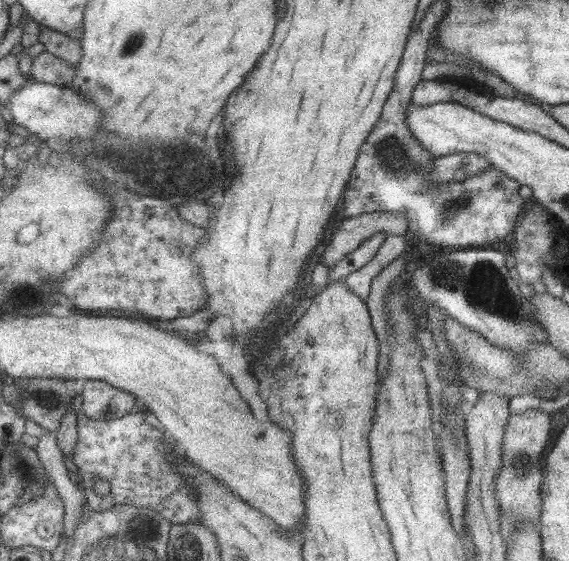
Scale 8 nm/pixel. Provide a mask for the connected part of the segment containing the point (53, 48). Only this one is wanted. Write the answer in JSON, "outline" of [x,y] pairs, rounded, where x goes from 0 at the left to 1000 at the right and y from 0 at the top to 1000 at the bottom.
{"outline":[[[70,46],[69,75],[79,82],[79,93],[90,94],[118,109],[121,116],[134,116],[142,109],[142,75],[121,62],[95,55],[86,48]]]}

